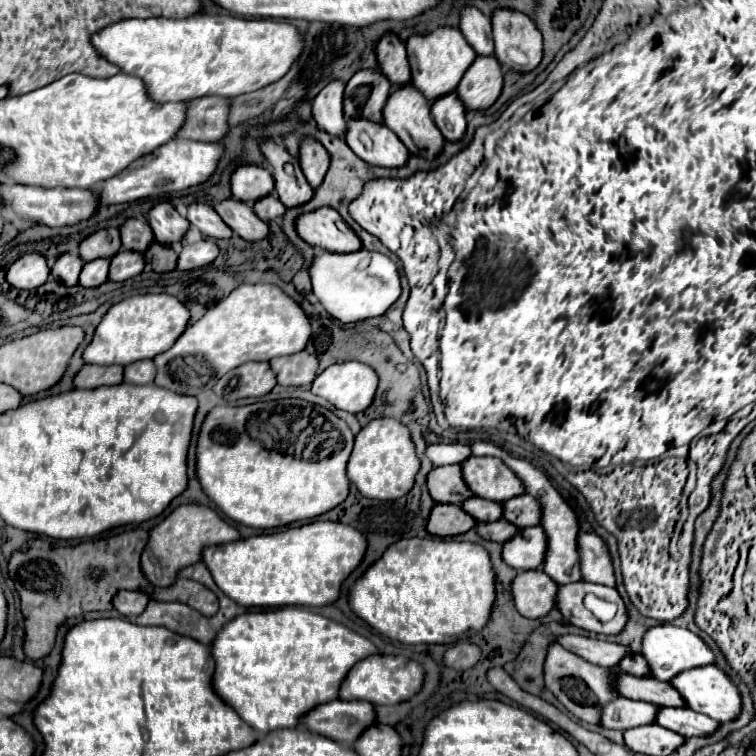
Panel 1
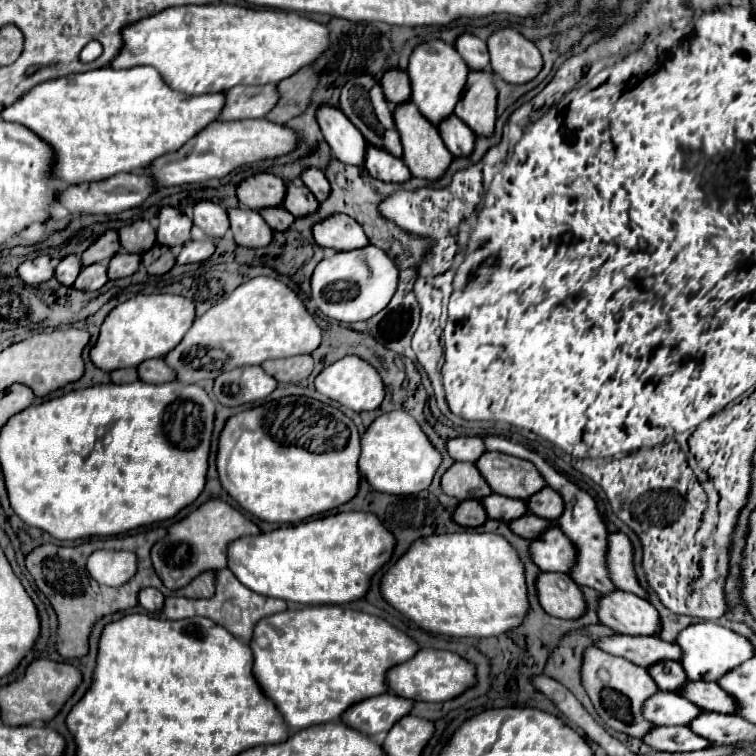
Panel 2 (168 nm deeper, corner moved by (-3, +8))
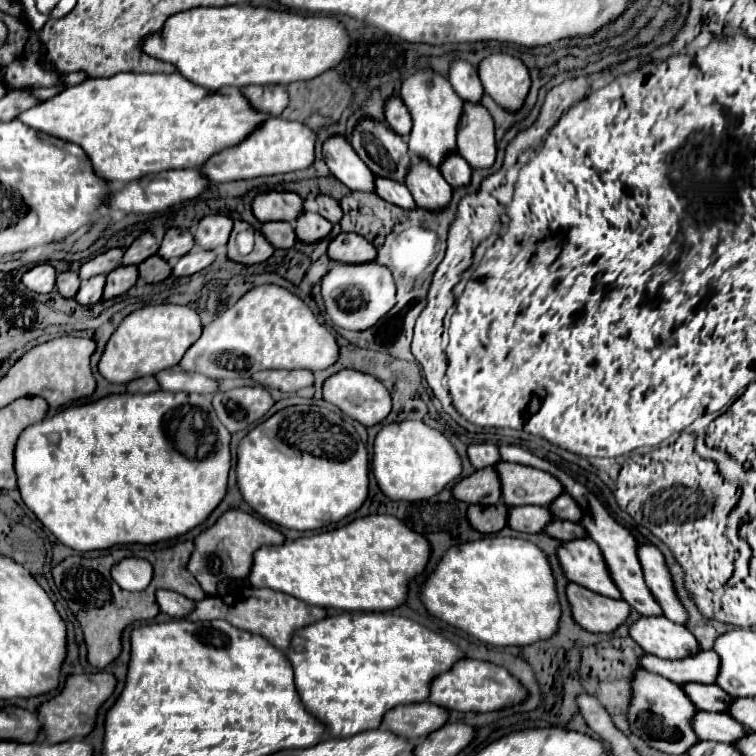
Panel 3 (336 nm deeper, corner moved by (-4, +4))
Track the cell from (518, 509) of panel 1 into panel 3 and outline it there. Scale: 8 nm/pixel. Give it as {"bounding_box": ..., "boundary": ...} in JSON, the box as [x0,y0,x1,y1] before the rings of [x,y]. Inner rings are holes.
{"bounding_box":[548,494,580,522],"boundary":[[[562,494],[558,496],[550,506],[548,506],[554,514],[554,518],[558,520],[570,520],[570,522],[580,522],[580,508],[576,504],[576,500],[572,500],[572,496]]]}

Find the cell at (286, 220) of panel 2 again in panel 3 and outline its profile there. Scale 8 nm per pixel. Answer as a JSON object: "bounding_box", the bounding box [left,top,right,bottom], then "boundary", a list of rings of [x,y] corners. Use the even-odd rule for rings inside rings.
{"bounding_box":[260,222,296,250],"boundary":[[[266,222],[260,232],[274,248],[288,250],[296,244],[296,234],[294,234],[292,222]]]}

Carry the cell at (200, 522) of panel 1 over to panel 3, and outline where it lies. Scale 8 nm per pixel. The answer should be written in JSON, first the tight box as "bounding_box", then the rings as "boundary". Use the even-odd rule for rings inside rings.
{"bounding_box":[188,510,286,596],"boundary":[[[228,510],[226,514],[222,514],[222,518],[212,528],[208,528],[206,532],[202,532],[196,538],[196,550],[190,558],[188,570],[196,576],[202,590],[206,592],[206,596],[216,596],[218,584],[222,580],[248,578],[248,572],[252,568],[252,560],[254,560],[254,552],[260,546],[282,544],[282,542],[286,542],[284,534],[280,530],[272,528],[270,524],[254,518],[252,514],[246,514],[240,510]]]}

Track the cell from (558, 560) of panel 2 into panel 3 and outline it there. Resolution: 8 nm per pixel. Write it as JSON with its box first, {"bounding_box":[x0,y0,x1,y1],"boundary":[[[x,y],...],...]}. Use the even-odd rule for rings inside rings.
{"bounding_box":[558,538,622,598],"boundary":[[[590,538],[562,544],[558,558],[570,582],[576,582],[608,598],[622,598],[616,584],[612,584],[612,576],[608,576],[608,566],[604,564],[600,546]]]}

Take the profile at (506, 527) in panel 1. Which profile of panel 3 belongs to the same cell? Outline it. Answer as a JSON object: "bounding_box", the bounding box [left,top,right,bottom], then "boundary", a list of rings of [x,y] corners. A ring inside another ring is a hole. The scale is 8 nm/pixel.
{"bounding_box":[546,520,588,540],"boundary":[[[554,520],[548,528],[546,534],[558,538],[558,540],[576,540],[576,538],[588,538],[588,532],[584,532],[584,528],[580,528],[578,522],[566,522],[566,520]]]}

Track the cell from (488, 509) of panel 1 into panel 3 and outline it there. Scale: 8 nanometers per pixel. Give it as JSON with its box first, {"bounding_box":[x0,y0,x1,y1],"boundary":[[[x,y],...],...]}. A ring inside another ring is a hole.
{"bounding_box":[508,506,554,534],"boundary":[[[516,506],[510,508],[508,514],[508,526],[526,534],[544,532],[544,524],[550,524],[552,520],[554,516],[548,512],[548,506]]]}

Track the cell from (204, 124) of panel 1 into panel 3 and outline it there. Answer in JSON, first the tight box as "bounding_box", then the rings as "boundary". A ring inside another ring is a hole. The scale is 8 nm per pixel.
{"bounding_box":[242,84,288,116],"boundary":[[[264,84],[264,86],[246,86],[242,88],[244,96],[254,104],[256,110],[280,116],[282,110],[288,106],[288,92],[282,84]]]}

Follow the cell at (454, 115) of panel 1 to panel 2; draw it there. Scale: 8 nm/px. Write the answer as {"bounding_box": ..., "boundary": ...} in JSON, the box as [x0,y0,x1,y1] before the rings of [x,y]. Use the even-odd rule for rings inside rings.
{"bounding_box":[437,114,475,156],"boundary":[[[451,114],[437,128],[439,128],[439,134],[441,134],[447,150],[453,156],[467,156],[467,154],[471,154],[473,142],[475,142],[475,134],[471,132],[471,128],[465,128],[463,120],[459,120],[455,114]]]}

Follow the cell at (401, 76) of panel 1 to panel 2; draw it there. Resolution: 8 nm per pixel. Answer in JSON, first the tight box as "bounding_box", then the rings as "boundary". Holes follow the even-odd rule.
{"bounding_box":[381,68,411,104],"boundary":[[[391,68],[385,72],[385,76],[381,78],[381,86],[385,92],[385,98],[391,104],[401,104],[411,96],[411,82],[405,70],[401,68]]]}

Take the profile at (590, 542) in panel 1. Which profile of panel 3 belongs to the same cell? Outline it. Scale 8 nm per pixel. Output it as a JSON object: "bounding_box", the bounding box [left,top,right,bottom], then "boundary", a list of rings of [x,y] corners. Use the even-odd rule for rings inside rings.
{"bounding_box":[638,546,688,624],"boundary":[[[640,546],[638,556],[642,562],[644,580],[652,590],[654,598],[658,600],[658,604],[662,606],[664,616],[676,624],[688,624],[686,606],[678,600],[664,554],[656,546]]]}

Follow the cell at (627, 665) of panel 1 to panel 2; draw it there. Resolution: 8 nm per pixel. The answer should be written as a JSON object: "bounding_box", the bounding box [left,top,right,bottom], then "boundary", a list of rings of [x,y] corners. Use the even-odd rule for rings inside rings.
{"bounding_box":[647,660,687,692],"boundary":[[[661,660],[659,664],[653,664],[651,668],[647,668],[647,672],[651,672],[651,678],[655,678],[655,684],[659,684],[659,688],[667,692],[677,692],[687,682],[687,676],[681,664],[677,664],[675,660]]]}

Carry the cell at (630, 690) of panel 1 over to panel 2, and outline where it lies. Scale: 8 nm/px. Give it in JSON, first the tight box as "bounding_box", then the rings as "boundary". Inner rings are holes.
{"bounding_box":[679,680,737,714],"boundary":[[[689,680],[687,688],[683,688],[679,696],[691,700],[693,704],[699,704],[699,708],[721,712],[721,714],[733,714],[737,708],[735,700],[731,700],[727,692],[723,692],[717,684],[705,682],[705,680],[699,680],[699,682]]]}

